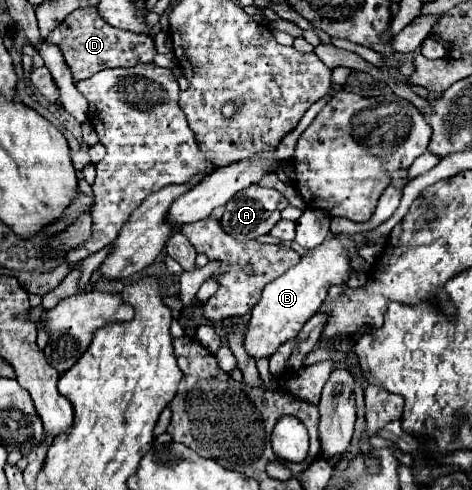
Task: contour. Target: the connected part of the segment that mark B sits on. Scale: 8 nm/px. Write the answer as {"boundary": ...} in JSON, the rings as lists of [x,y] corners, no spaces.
{"boundary":[[[329,235],[319,247],[311,249],[309,255],[301,257],[299,265],[291,267],[287,273],[265,285],[261,301],[251,311],[251,321],[245,333],[243,347],[253,359],[269,359],[279,345],[289,339],[295,339],[307,319],[311,319],[321,303],[327,297],[327,289],[331,285],[343,285],[349,279],[351,263],[341,247],[337,235]]]}

